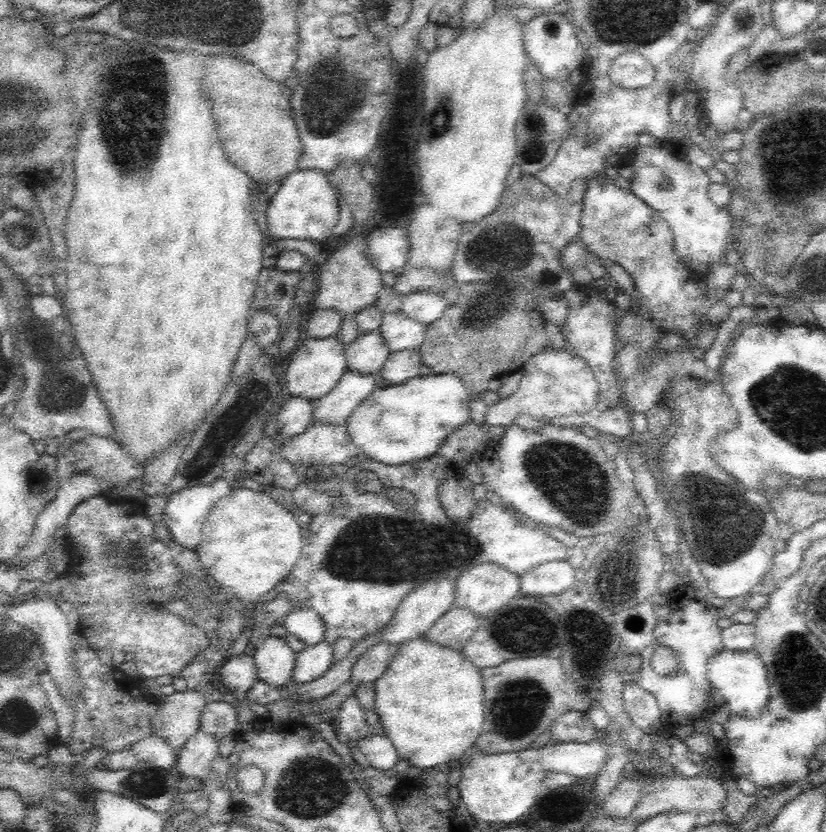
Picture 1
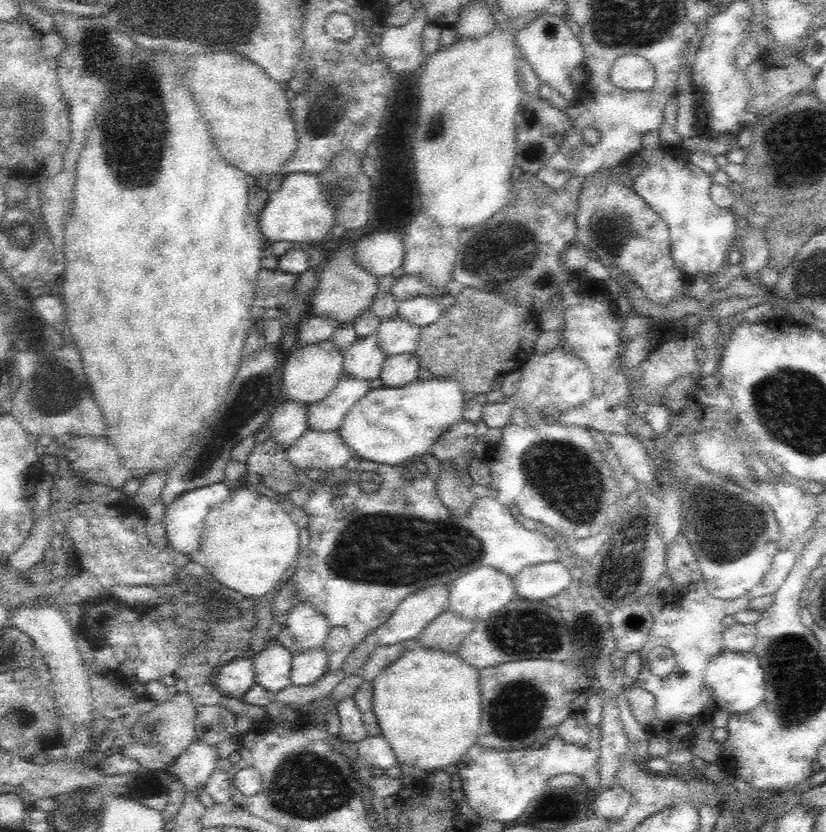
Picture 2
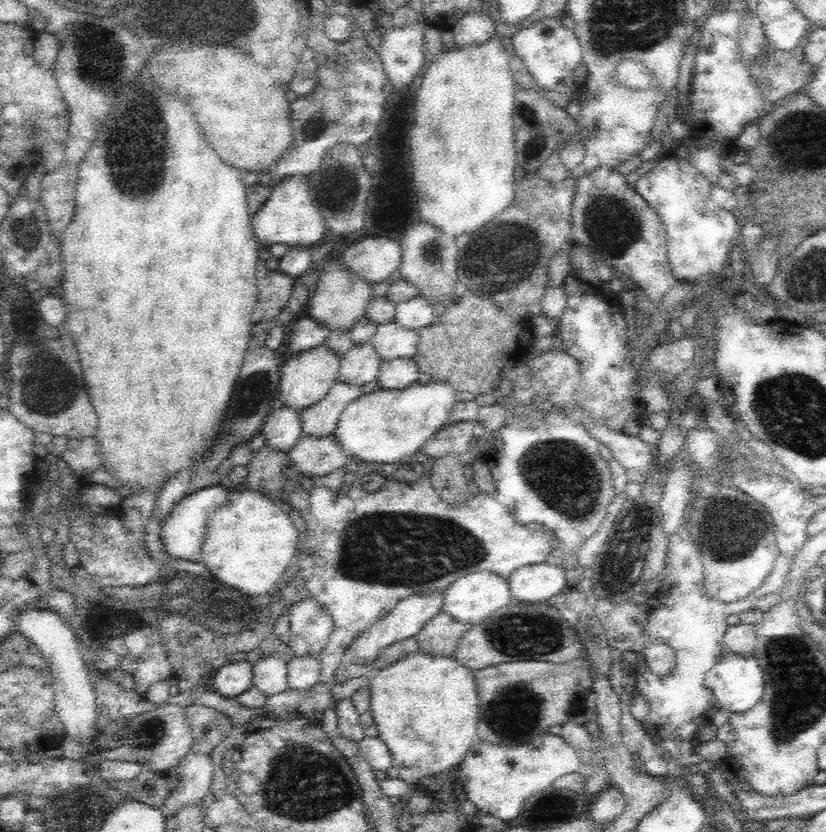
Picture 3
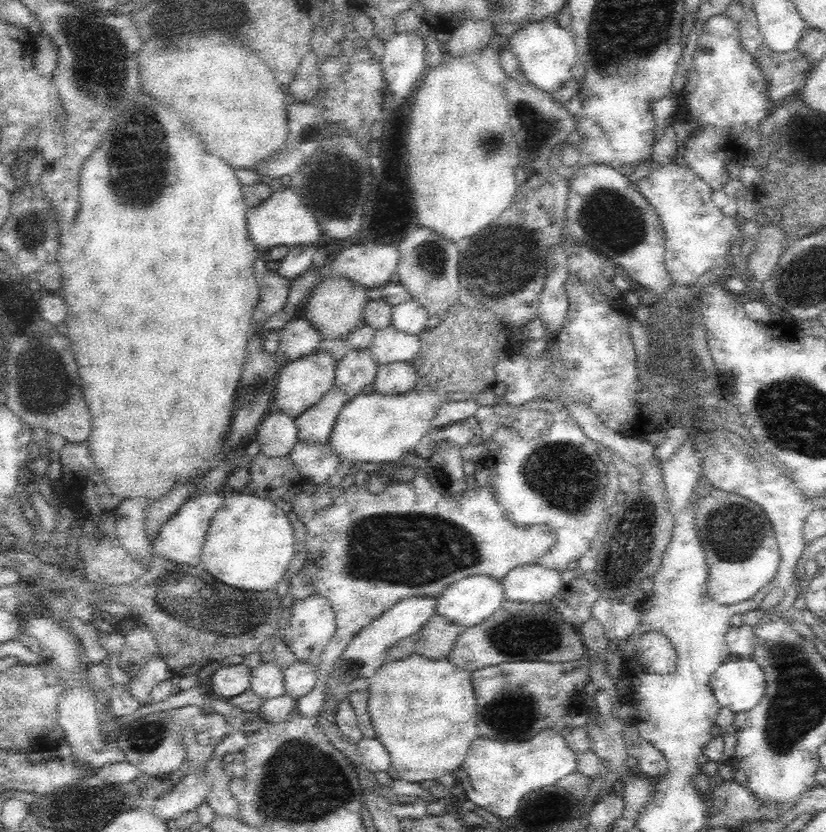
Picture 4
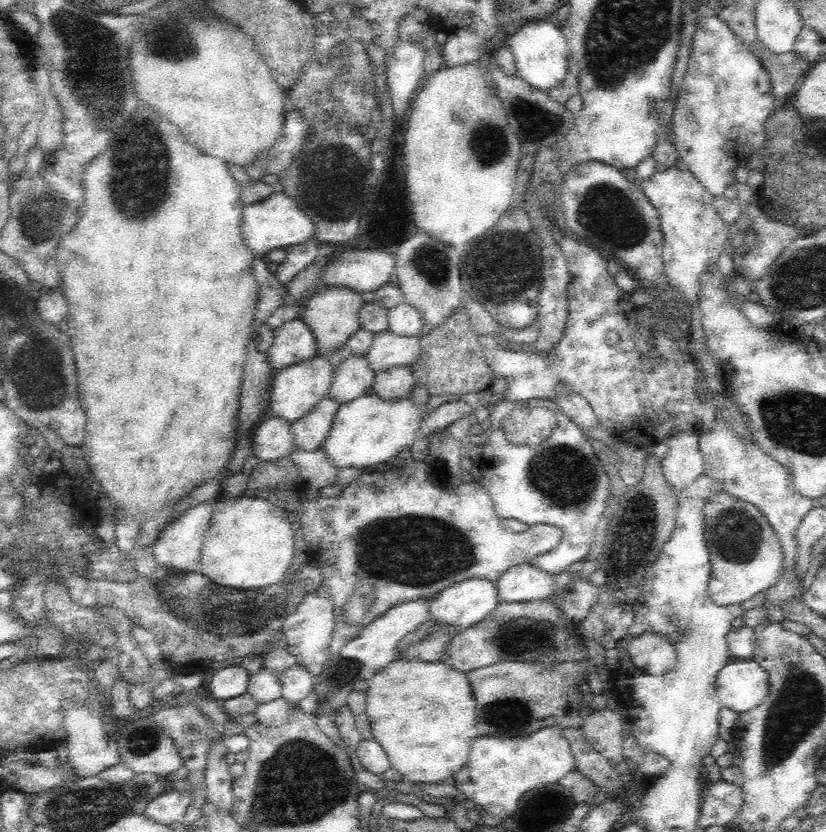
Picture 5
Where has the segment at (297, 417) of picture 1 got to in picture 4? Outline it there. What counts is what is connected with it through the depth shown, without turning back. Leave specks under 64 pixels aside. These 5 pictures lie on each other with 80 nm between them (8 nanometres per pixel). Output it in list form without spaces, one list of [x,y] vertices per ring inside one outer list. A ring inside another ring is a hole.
[[[272,409],[257,426],[257,441],[260,453],[267,456],[286,456],[299,442],[294,417],[280,410]]]

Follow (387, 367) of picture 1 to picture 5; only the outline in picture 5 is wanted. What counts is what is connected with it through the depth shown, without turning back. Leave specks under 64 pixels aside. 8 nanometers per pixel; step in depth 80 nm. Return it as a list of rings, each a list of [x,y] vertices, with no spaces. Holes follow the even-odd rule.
[[[394,367],[388,368],[387,371],[377,372],[372,388],[374,395],[393,401],[410,397],[414,386],[416,386],[416,381],[410,367]]]

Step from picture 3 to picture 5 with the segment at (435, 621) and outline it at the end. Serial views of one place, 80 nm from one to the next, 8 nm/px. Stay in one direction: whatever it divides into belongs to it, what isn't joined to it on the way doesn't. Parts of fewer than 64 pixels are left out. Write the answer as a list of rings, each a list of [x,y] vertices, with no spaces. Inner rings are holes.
[[[441,624],[441,629],[424,637],[420,642],[412,644],[399,652],[402,659],[420,659],[424,662],[438,662],[444,650],[455,635],[454,626]]]

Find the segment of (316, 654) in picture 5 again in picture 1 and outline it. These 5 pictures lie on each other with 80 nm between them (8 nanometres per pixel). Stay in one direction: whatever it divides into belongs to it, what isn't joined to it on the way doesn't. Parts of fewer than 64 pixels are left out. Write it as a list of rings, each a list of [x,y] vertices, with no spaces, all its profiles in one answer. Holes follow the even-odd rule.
[[[293,608],[281,623],[289,634],[294,634],[303,644],[315,645],[324,641],[325,630],[322,617],[312,608]]]

